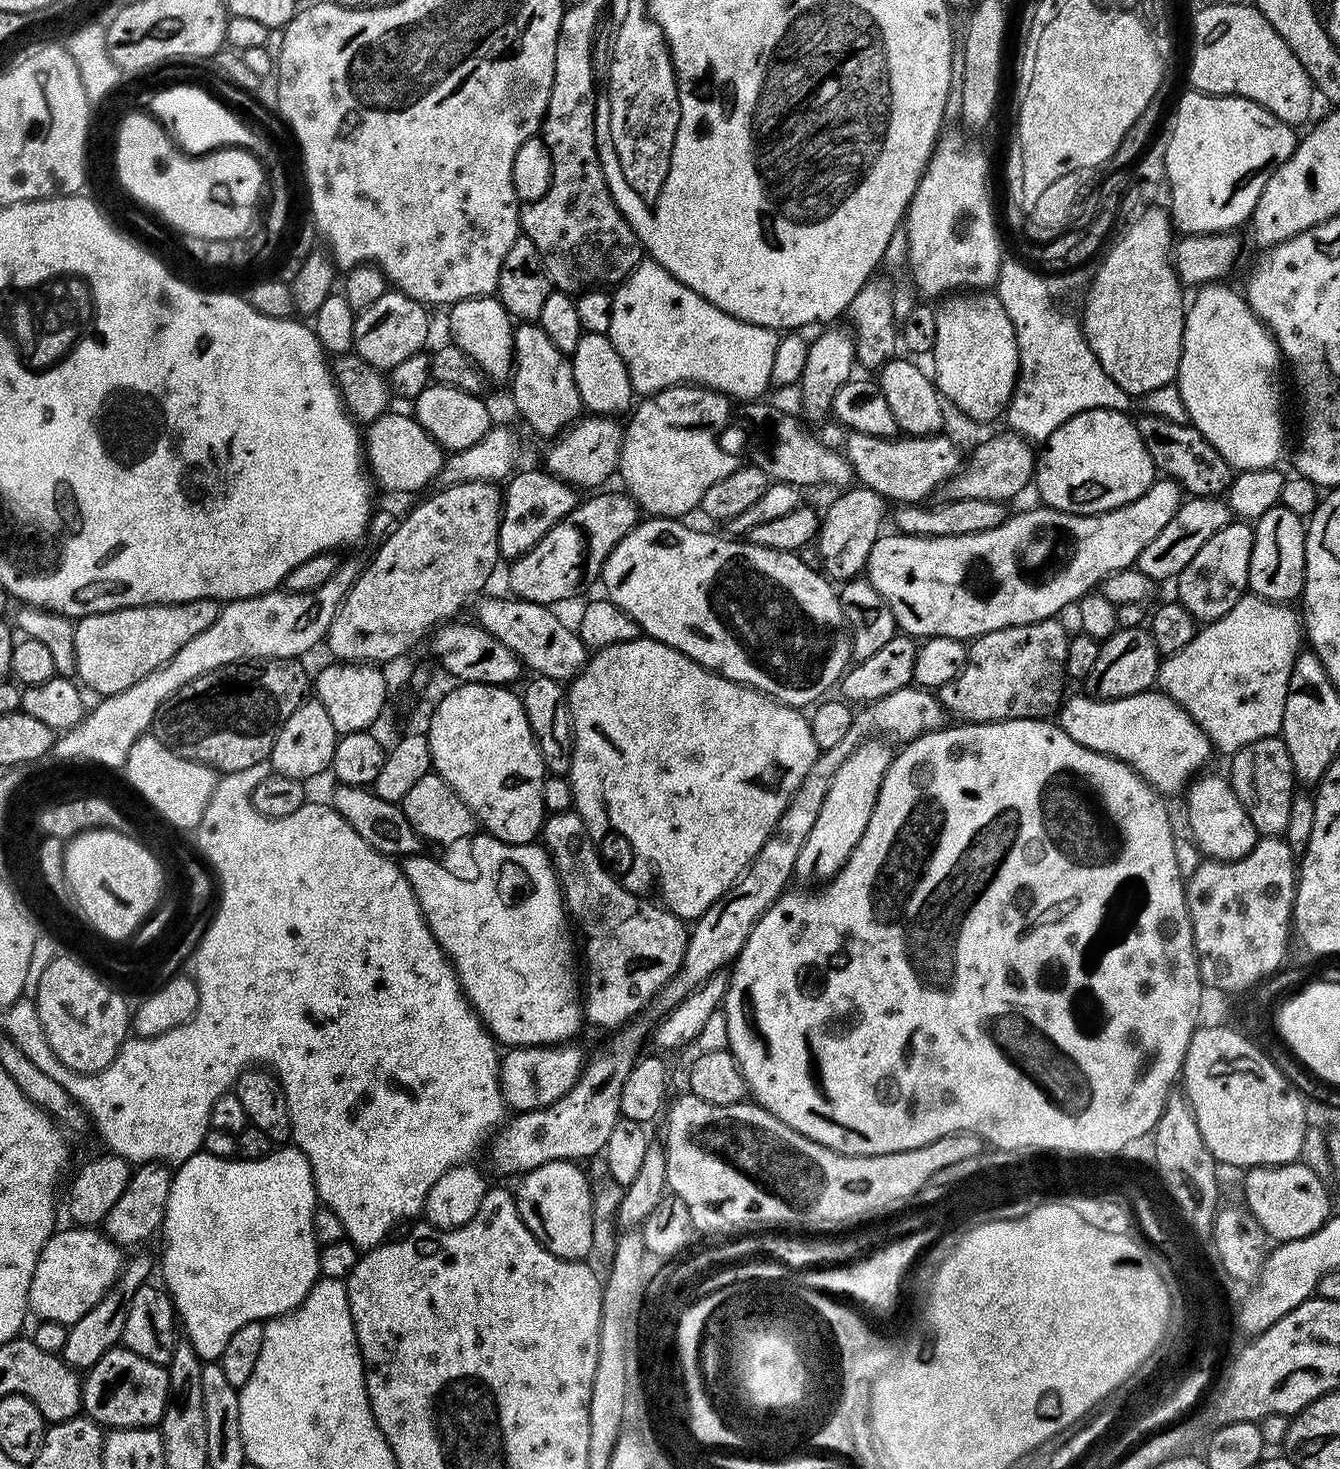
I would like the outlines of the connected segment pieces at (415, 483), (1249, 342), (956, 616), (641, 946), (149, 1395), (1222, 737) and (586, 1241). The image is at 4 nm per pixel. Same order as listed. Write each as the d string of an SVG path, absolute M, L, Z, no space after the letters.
M395 410L385 412L367 425L362 447L371 479L388 492L416 492L426 487L439 477L446 455L445 449L419 424L415 415L403 416Z
M1213 282L1203 285L1199 289L1200 292L1196 297L1191 297L1190 303L1187 305L1184 314L1184 337L1182 338L1182 354L1180 355L1180 365L1176 371L1174 384L1179 388L1181 394L1181 402L1185 404L1185 410L1188 412L1188 420L1192 427L1197 428L1206 438L1206 442L1210 442L1210 446L1214 446L1218 450L1218 454L1222 454L1222 458L1226 458L1226 462L1234 470L1240 472L1256 471L1259 468L1276 468L1280 463L1280 455L1284 452L1284 404L1280 401L1280 364L1282 368L1282 357L1280 348L1276 345L1268 327L1260 321L1260 319L1252 313L1252 308L1248 305L1247 299L1243 295L1240 296L1232 288L1227 288L1227 283Z
M1167 478L1157 479L1134 502L1130 502L1121 508L1115 508L1109 512L1101 512L1098 516L1075 516L1069 512L1060 512L1057 508L1039 506L1032 508L1029 512L1020 512L1009 515L1007 520L1003 520L994 530L982 530L974 534L962 534L961 536L902 536L899 534L881 534L874 542L874 546L868 555L868 566L866 569L866 579L882 594L882 598L890 606L890 610L896 619L896 627L901 633L907 634L913 638L931 638L933 636L945 636L971 642L982 634L990 634L994 630L1002 630L1010 626L1022 626L1023 624L1033 624L1059 617L1060 611L1067 604L1075 605L1085 595L1091 593L1099 585L1101 580L1107 576L1114 576L1125 568L1131 568L1136 563L1136 559L1146 546L1158 538L1158 534L1165 529L1166 524L1170 522L1175 512L1182 503L1182 489L1175 480Z
M575 810L567 812L553 812L545 819L542 829L542 846L548 852L548 857L552 860L552 869L556 871L556 878L560 882L560 895L564 898L564 906L567 915L570 917L571 923L580 927L580 932L584 935L584 964L588 967L588 992L586 988L586 999L583 1001L582 1007L587 1023L597 1024L600 1028L608 1028L607 1030L616 1030L621 1026L637 1019L641 1015L640 1012L644 1007L651 1005L659 996L660 991L670 982L670 978L674 978L674 974L678 974L678 970L682 966L682 958L686 954L686 946L688 945L689 929L686 927L685 921L679 916L668 911L667 908L659 903L651 904L648 900L639 900L632 892L627 892L610 873L604 869L604 864L600 861L600 856L596 853L593 837L588 835L586 826L582 822L582 818Z
M123 1346L109 1349L87 1369L81 1383L85 1415L108 1428L148 1428L159 1425L170 1399L167 1369Z
M1245 594L1222 619L1205 623L1197 631L1195 638L1190 642L1190 646L1178 650L1178 654L1170 654L1161 659L1160 673L1156 675L1156 684L1159 691L1165 692L1179 708L1183 708L1184 713L1208 735L1208 741L1212 743L1212 747L1217 753L1227 752L1227 754L1233 754L1258 739L1270 738L1280 732L1291 671L1294 670L1295 660L1302 651L1302 645L1300 645L1300 640L1302 644L1302 620L1297 613L1295 616L1290 609L1292 608L1287 603L1272 603L1253 594Z
M551 1160L537 1168L531 1168L529 1172L519 1177L520 1185L514 1188L518 1214L522 1214L522 1222L538 1238L538 1242L550 1254L554 1254L559 1260L583 1261L584 1256L592 1248L594 1237L592 1234L592 1182L588 1178L587 1171L574 1160Z

